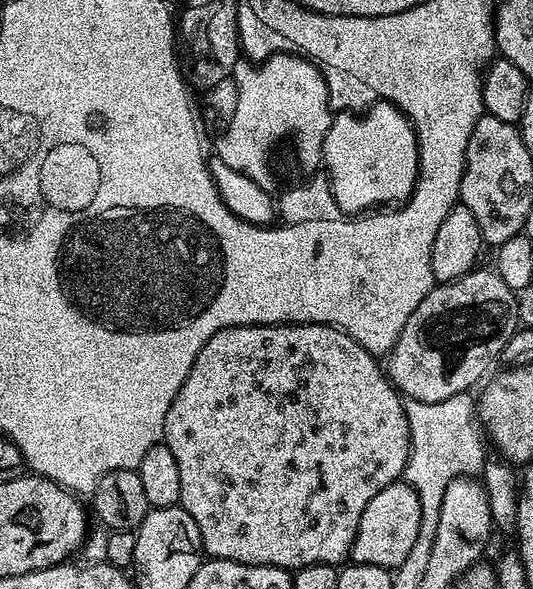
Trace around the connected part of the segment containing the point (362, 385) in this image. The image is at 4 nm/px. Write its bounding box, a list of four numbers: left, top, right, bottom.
[163,322,410,572]

